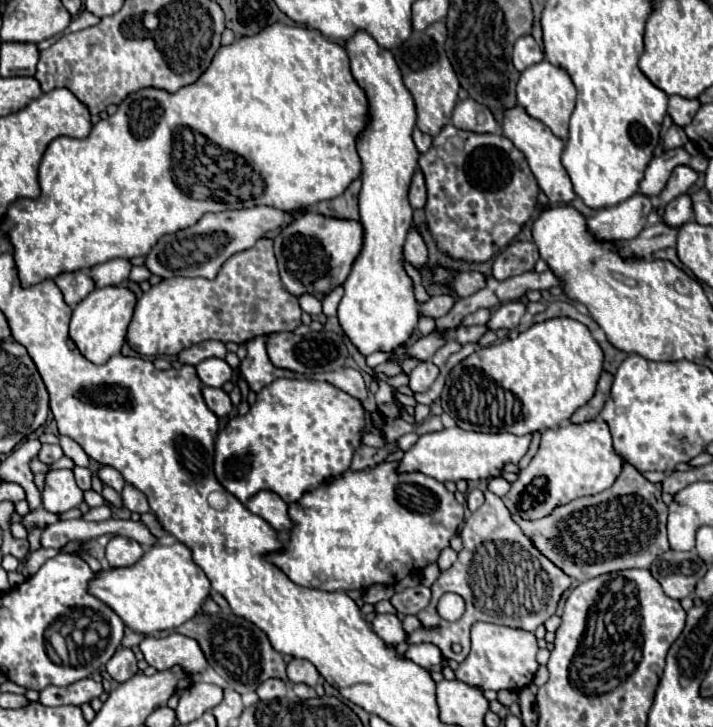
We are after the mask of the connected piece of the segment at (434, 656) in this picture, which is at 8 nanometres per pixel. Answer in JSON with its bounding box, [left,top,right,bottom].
[405,643,445,669]

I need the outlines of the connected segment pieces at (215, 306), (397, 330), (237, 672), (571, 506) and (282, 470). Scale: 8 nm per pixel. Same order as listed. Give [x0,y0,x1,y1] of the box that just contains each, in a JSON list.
[[127,237,301,357],[337,31,419,357],[173,611,287,693],[513,461,669,581],[215,379,365,503]]

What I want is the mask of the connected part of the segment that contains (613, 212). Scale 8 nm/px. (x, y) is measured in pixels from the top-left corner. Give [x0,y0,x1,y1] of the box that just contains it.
[589,193,653,241]

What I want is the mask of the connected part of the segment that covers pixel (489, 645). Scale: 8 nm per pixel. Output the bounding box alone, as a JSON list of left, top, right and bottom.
[455,623,539,691]

